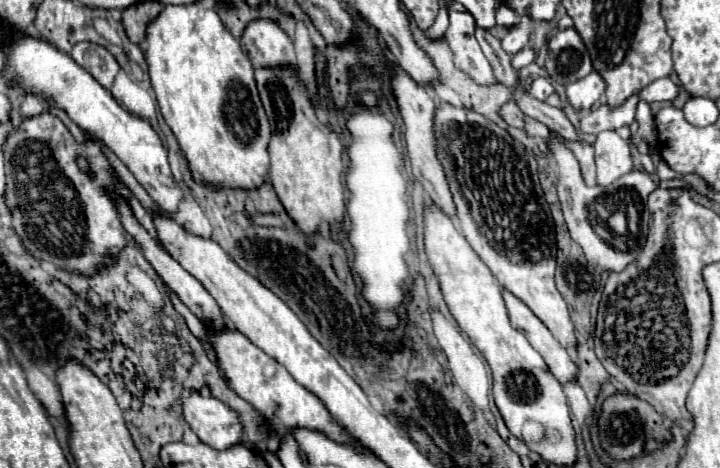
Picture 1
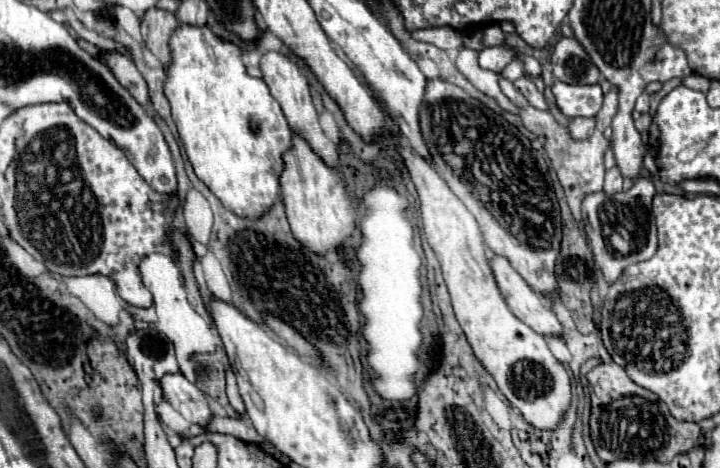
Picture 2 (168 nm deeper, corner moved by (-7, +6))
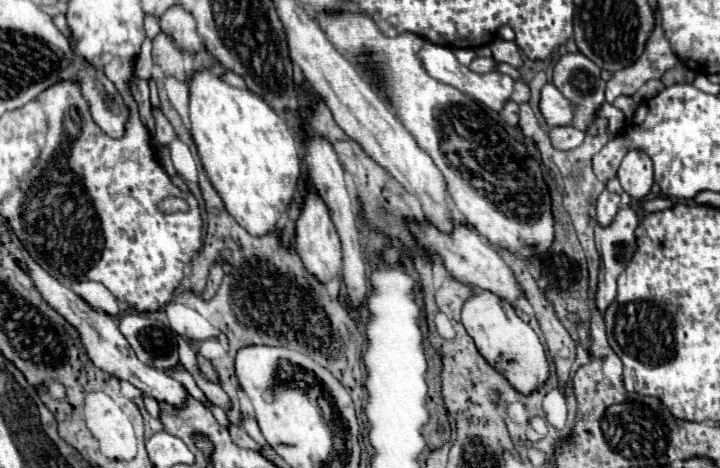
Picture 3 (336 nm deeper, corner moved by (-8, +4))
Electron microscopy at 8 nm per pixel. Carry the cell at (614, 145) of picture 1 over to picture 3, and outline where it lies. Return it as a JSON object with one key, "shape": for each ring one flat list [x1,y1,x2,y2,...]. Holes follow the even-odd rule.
{"shape":[[604,190,598,198,598,206,596,206,596,218,598,218,598,224,610,224,612,222,612,216,616,216,620,208,620,196,614,194,614,192,608,192]]}

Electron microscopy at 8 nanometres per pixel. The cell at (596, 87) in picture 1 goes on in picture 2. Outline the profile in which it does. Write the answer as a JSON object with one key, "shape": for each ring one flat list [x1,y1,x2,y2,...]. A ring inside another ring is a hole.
{"shape":[[555,80,553,82,553,96,557,102,557,108,567,116,567,118,593,118,601,104,603,104,603,92,599,84,593,86,579,86,579,84,565,84]]}

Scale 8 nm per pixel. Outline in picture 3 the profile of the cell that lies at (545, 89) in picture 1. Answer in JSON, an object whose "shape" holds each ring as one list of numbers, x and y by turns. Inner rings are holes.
{"shape":[[496,38,488,44,488,48,492,50,492,56,498,60,498,62,506,62,514,68,522,68,524,62,522,62,522,54,518,50,518,46,514,42,506,42,502,38]]}

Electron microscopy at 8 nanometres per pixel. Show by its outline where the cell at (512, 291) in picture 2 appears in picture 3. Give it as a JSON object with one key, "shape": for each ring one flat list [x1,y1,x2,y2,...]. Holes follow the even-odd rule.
{"shape":[[412,222,410,226,412,226,412,232,414,232,418,244,420,244,424,250,428,250,428,252,436,250,436,252,442,256,442,260,444,260,448,272,450,272,456,280,460,280,460,282,464,282,464,284,468,284,468,286,480,288,480,290,490,290,490,292,494,292,496,296,500,296,502,300,508,300,510,304,514,304,520,296,524,296,524,290,522,290,522,286,518,284,518,280,516,280,514,272,510,270,510,266,508,266,508,264,504,262,504,258,492,248,492,244,490,244,486,238,482,238,478,232,474,232,474,230,470,230,470,228,462,226,462,224,458,224,450,234,438,232,438,230,432,228,432,224,428,224,428,222,426,222,426,224,414,224,414,222]]}

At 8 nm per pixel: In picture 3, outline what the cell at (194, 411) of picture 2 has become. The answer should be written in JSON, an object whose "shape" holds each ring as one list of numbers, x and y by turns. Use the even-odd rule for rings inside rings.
{"shape":[[26,254,26,274,32,276,32,282,34,286,38,288,38,292,44,296,44,300,56,310,60,312,78,332,80,332,80,340,90,356,90,360,94,362,94,366,98,366,100,370,116,376,118,380,126,380,130,384,134,384,136,388,140,388,146,396,150,398,156,398,158,402,166,402,170,406,176,406,176,408,186,408,186,396,188,396,188,390,184,388,182,382,178,382,176,378,168,376,166,372,158,372,154,368,148,368,146,364,142,364,136,354,132,352,130,344,124,340,124,336,120,334,118,330,118,322,112,318,112,316,106,316,106,314,98,314,94,312,80,296,76,296,70,288,62,286,58,280,54,280,46,270,42,270,36,262,30,260,30,256]]}

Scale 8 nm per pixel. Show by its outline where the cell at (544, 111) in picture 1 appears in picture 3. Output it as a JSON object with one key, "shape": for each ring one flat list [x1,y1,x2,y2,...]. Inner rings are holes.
{"shape":[[516,82,514,84,514,92,512,92,512,100,522,104,522,102,528,102,530,100,530,88,526,82]]}

